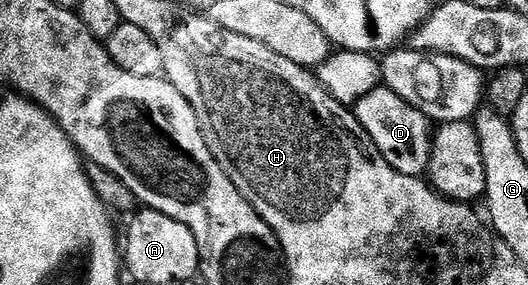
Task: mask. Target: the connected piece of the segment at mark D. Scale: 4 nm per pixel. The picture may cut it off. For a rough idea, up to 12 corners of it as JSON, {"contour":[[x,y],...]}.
{"contour":[[385,85],[354,105],[379,158],[421,178],[431,120]]}

